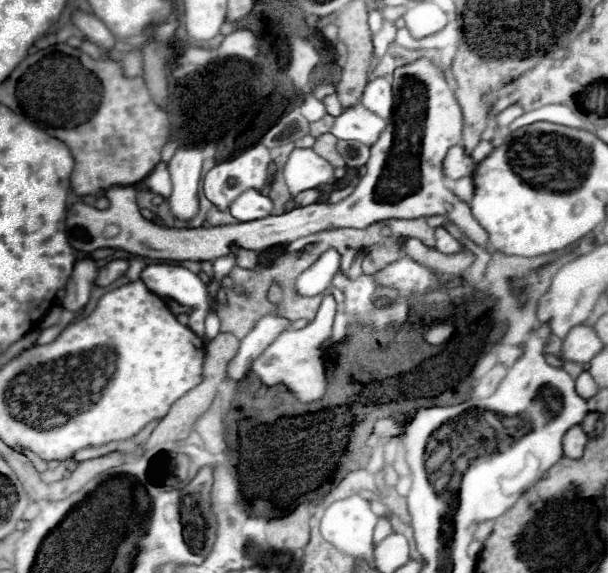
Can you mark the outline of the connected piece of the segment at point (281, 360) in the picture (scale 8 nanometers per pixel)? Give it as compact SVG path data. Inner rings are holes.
M324 295L320 311L316 319L304 327L304 329L286 329L278 339L252 363L252 371L260 377L262 385L266 387L276 387L276 385L286 385L288 391L300 401L300 403L312 403L322 399L326 391L326 371L324 371L324 361L322 361L322 343L330 337L332 323L336 317L336 299L334 295Z

